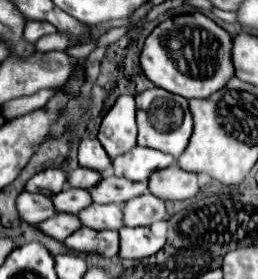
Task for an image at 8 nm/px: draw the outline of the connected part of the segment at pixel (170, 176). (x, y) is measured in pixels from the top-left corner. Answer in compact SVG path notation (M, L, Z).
M176 163L158 169L148 179L148 191L164 201L182 201L190 199L198 193L198 177L180 169Z

